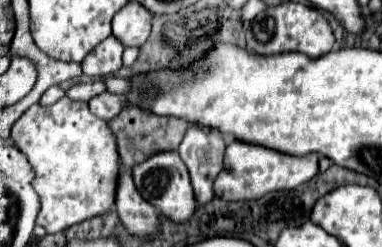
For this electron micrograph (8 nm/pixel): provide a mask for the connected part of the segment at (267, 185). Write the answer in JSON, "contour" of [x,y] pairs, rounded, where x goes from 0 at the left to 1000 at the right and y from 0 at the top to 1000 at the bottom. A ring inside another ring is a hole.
{"contour":[[[613,563],[597,587],[592,619],[597,619],[597,644],[586,644],[586,684],[560,733],[565,741],[560,789],[592,814],[654,814],[654,806],[681,806],[707,773],[775,765],[832,709],[832,619],[770,636],[754,619],[733,619],[723,603],[639,579],[623,563]]]}

